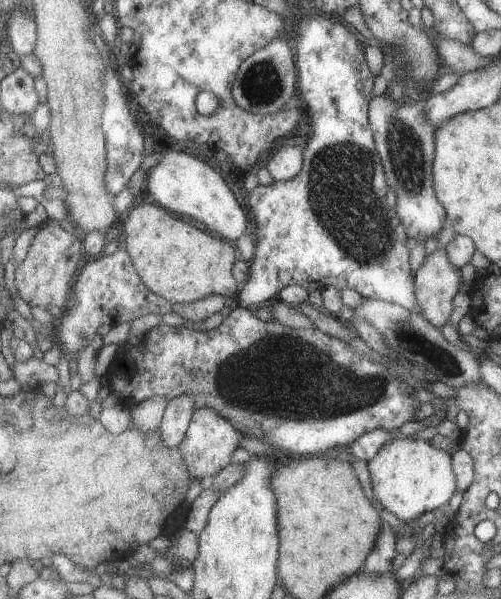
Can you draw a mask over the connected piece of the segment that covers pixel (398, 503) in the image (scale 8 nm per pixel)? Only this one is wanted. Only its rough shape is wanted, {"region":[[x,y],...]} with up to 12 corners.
{"region":[[426,434],[371,459],[374,493],[405,522],[455,495],[451,455]]}

